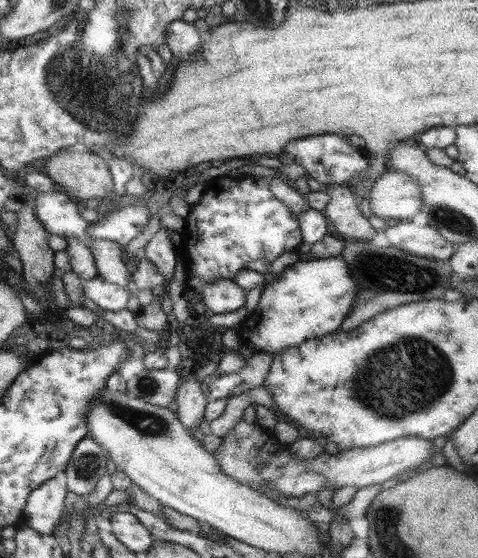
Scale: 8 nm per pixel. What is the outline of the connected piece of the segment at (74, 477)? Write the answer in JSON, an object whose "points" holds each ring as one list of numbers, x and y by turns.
{"points":[[89,436,81,438,75,444,64,469,67,491,87,501,87,495,93,491,95,483,108,468,108,453,100,449]]}

